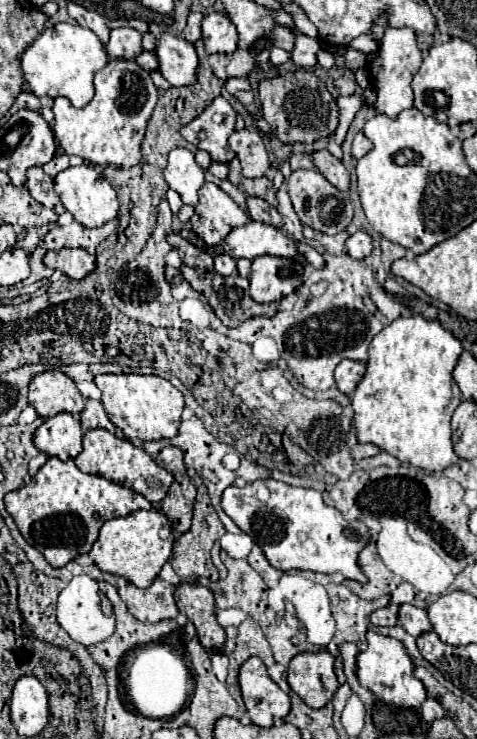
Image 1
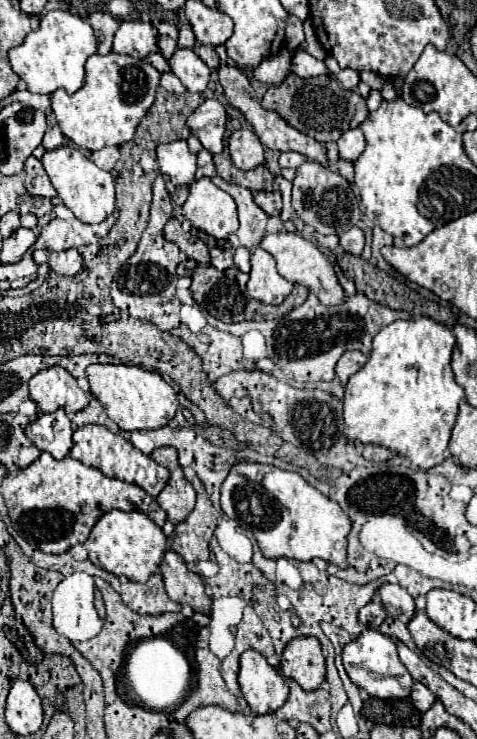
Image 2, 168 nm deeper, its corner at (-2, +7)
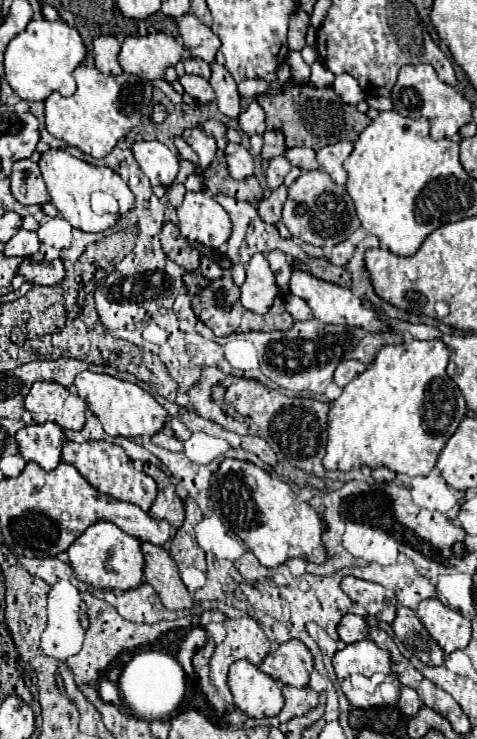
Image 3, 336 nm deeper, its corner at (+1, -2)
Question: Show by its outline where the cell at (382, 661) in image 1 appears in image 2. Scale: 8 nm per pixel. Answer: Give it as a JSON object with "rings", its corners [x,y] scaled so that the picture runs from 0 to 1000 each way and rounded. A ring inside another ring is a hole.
{"rings":[[[765,851],[744,867],[719,878],[719,903],[736,922],[795,946],[853,946],[862,940],[866,919],[832,886],[832,873],[820,862],[790,851]]]}

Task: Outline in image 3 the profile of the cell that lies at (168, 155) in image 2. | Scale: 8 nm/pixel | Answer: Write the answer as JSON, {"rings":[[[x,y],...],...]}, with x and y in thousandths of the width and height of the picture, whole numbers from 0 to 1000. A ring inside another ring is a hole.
{"rings":[[[298,189],[277,195],[277,208],[310,238],[319,252],[356,252],[373,235],[377,219],[373,214],[331,189]]]}

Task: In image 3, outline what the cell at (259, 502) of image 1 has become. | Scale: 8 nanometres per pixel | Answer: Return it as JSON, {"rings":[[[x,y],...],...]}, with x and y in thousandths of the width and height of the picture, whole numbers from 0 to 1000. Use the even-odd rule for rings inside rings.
{"rings":[[[470,620],[449,639],[440,677],[457,701],[507,728],[549,766],[587,766],[608,755],[633,755],[662,763],[683,758],[683,742],[675,736],[679,704],[646,679],[625,679],[625,671],[600,652],[570,647],[528,625]]]}

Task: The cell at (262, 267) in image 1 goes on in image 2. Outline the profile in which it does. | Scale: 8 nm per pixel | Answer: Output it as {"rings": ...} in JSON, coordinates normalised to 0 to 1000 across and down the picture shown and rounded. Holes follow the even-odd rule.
{"rings":[[[539,334],[526,342],[526,369],[518,380],[518,394],[530,405],[547,410],[581,413],[614,394],[614,383],[593,378],[581,367],[577,350],[560,340]]]}

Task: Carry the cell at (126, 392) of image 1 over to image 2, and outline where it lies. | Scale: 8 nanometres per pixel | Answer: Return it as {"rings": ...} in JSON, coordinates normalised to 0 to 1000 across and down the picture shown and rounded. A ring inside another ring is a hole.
{"rings":[[[187,494],[182,510],[191,532],[212,543],[224,562],[249,575],[254,583],[338,581],[354,575],[375,553],[367,526],[329,505],[287,494]]]}

